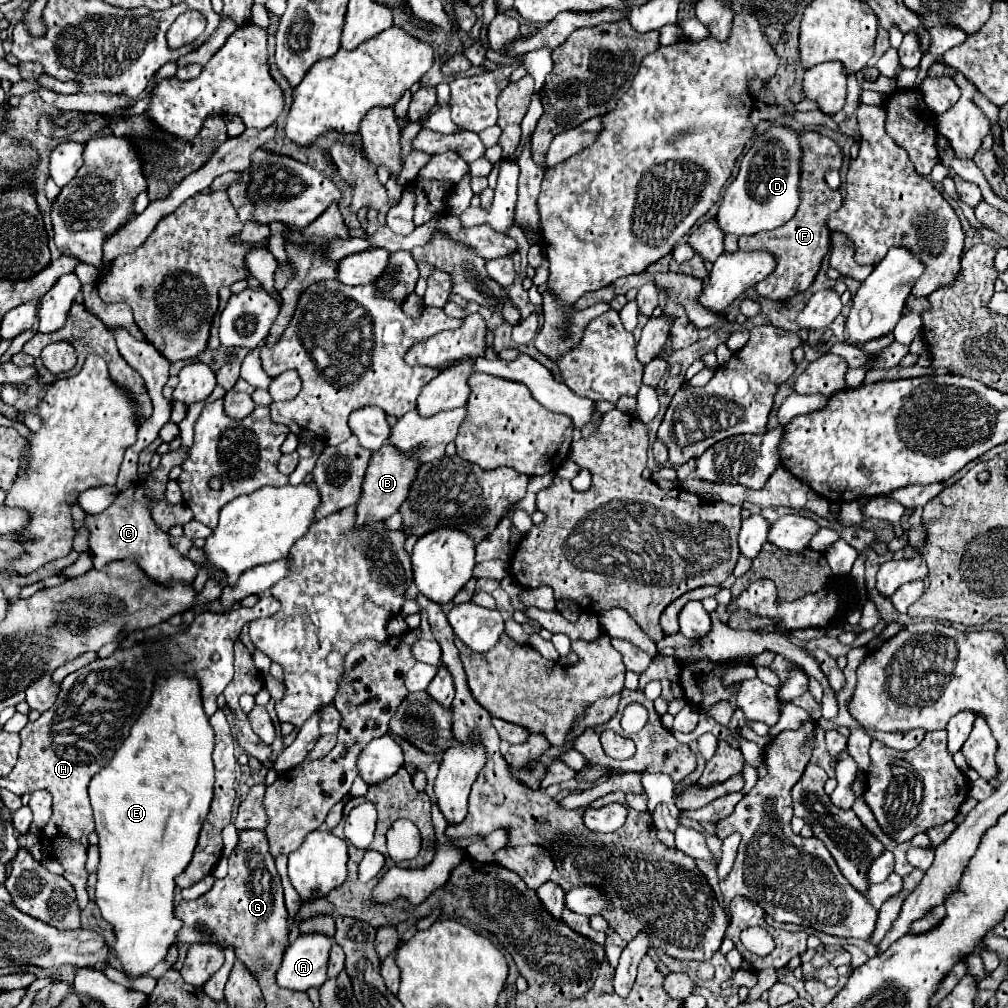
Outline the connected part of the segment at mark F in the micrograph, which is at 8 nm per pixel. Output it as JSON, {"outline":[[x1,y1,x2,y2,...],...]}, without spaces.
{"outline":[[803,132,801,142,805,142,805,162,803,162,803,174,801,174,801,206,797,214,785,224,775,230,757,232,753,236,741,236,739,248,741,250,769,250,771,254,777,254,777,270,769,274,763,282,755,286,759,296,771,298,771,300,785,300,791,298,797,292,803,292,811,286,823,256,829,250,831,230,827,226,827,220,831,214,835,214,843,198,839,190,831,190,825,182,825,174,829,170,841,170,843,164,843,150,837,146,835,140,829,136,823,136,819,132]]}

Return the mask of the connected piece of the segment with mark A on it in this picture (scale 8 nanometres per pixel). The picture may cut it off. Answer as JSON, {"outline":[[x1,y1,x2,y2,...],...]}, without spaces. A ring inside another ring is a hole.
{"outline":[[323,934,299,936,283,954,277,970,277,984,287,990,319,988,327,978,331,938]]}

